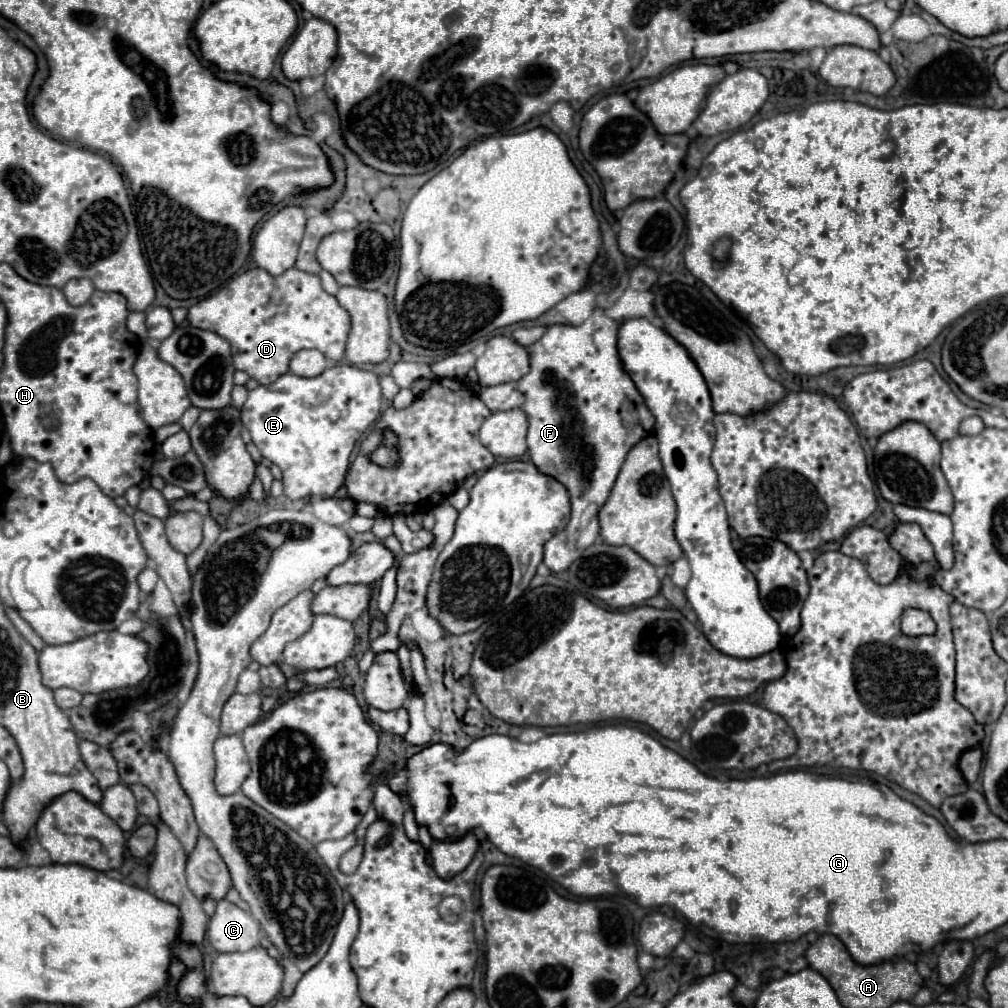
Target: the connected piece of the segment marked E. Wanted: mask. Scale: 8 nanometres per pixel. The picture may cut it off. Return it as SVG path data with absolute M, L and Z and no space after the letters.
M336 365L312 379L284 373L274 383L260 385L250 391L242 407L242 423L250 431L254 445L262 451L262 457L270 459L282 469L284 495L288 495L290 499L302 499L310 495L332 497L344 483L348 459L358 437L380 415L380 399L380 379L372 371L364 371L354 365Z

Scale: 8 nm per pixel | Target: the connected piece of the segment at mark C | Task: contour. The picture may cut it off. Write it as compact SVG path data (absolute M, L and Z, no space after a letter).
M220 899L208 923L208 941L218 953L242 953L258 945L260 925L244 909Z

